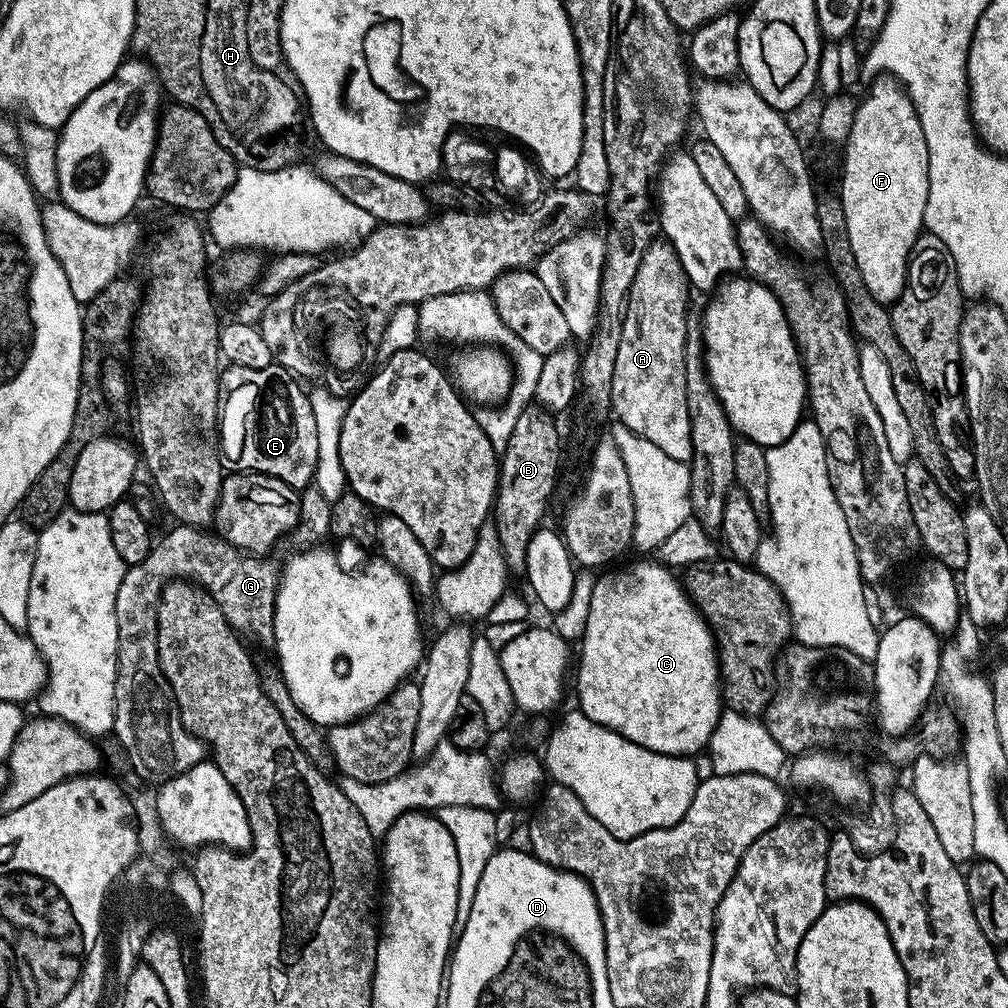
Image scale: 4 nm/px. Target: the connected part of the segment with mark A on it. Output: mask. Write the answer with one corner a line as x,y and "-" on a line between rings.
663,239
653,240
652,245
642,254
642,266
638,266
638,274
634,274
634,282
630,286
628,309
622,326
622,342
618,342
618,358
614,362
611,406
611,411
616,412
615,419
625,424
635,436
646,438
646,442
654,442
658,450
670,454
670,458
678,458
678,462
687,465
692,462
684,361
690,319
688,292
690,293
690,285
680,265
678,254
671,244

